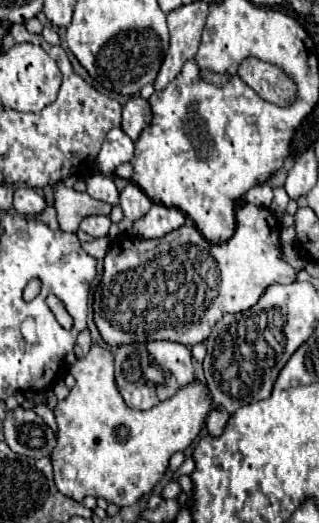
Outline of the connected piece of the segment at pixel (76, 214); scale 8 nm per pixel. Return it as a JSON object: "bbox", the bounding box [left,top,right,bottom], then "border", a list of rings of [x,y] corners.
{"bbox":[55,182,111,232],"border":[[[61,182],[55,186],[55,210],[57,222],[63,232],[77,232],[79,222],[93,214],[111,214],[111,204],[91,198],[87,192],[75,192],[65,188]]]}

